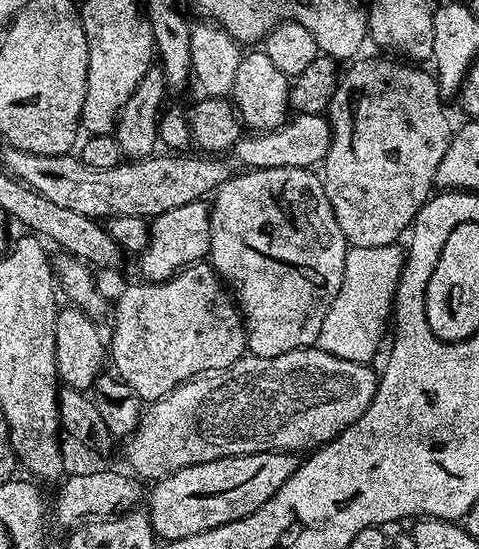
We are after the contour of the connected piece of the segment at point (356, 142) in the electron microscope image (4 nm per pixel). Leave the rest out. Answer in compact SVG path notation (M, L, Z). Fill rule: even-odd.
M395 58L363 59L356 59L350 65L352 68L340 75L329 105L331 145L321 165L325 198L329 198L333 218L337 218L337 226L341 226L341 234L345 234L352 248L389 246L410 229L417 210L433 194L437 166L441 166L441 158L445 158L453 135L451 120L443 109L445 100L439 94L439 83L430 71L422 72L419 69L422 67Z

